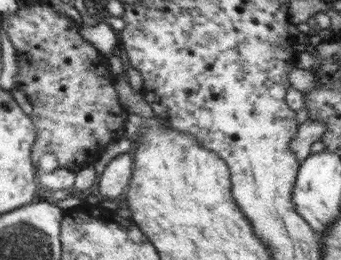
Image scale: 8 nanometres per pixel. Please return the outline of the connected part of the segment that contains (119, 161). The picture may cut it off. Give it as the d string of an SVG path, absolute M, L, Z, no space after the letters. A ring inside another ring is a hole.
M126 152L112 158L98 182L99 199L118 199L128 188L132 174L133 154Z

